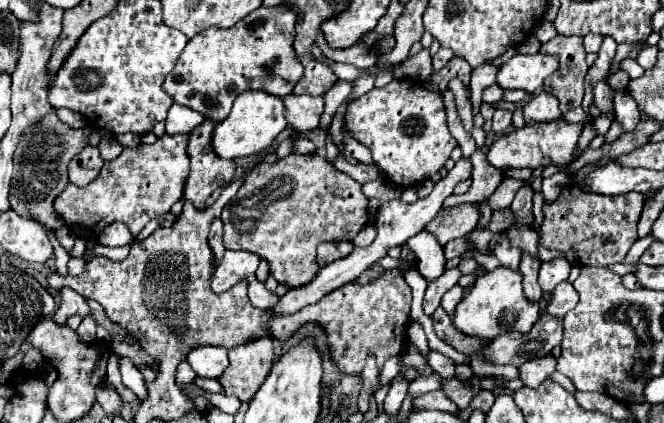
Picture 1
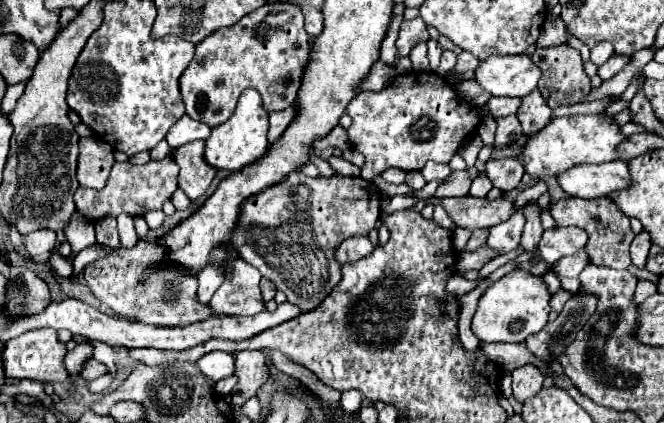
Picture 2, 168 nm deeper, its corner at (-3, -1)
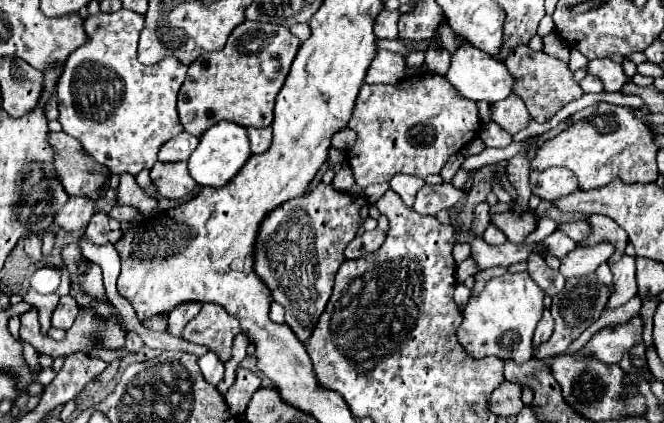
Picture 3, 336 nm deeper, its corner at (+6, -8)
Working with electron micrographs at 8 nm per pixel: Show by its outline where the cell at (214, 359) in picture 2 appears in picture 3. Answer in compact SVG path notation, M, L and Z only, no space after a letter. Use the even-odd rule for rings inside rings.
M205 353L205 355L199 359L199 365L201 365L201 373L203 373L203 377L205 377L207 383L217 385L217 383L223 379L225 367L223 367L223 363L221 363L213 353Z

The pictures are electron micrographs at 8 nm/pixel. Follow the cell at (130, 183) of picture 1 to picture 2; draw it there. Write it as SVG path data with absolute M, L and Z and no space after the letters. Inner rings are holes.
M172 152L166 154L164 160L150 160L148 164L136 166L130 162L114 162L108 182L102 190L78 188L74 194L76 210L90 222L98 222L106 216L116 218L118 214L128 214L132 218L140 218L150 210L160 210L166 200L178 190L178 166L172 158Z

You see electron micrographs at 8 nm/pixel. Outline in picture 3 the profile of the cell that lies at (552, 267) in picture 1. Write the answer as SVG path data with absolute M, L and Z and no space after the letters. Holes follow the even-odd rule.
M609 241L595 243L595 245L577 245L575 251L569 251L561 259L559 271L565 279L571 277L583 277L587 273L593 273L601 263L605 263L615 253L615 245Z

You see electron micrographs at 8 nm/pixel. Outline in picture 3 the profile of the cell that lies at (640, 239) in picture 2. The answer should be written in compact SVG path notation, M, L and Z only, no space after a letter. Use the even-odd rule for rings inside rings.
M623 255L615 265L609 265L613 275L613 293L605 309L617 309L635 295L635 259Z

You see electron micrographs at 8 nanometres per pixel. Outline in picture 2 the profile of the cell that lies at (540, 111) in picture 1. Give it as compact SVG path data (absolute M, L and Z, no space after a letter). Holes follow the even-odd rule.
M534 90L532 94L522 98L522 106L516 112L522 130L526 136L532 136L540 132L550 120L552 120L552 108L544 102L540 90Z

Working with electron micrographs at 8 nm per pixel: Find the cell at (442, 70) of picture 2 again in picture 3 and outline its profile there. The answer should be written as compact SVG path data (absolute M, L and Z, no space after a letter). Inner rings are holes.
M433 41L433 43L427 47L427 51L425 51L425 65L427 65L427 69L433 71L433 73L445 75L447 69L449 69L449 59L451 59L449 51L443 49L443 47L441 47L439 43L435 43L435 41Z

